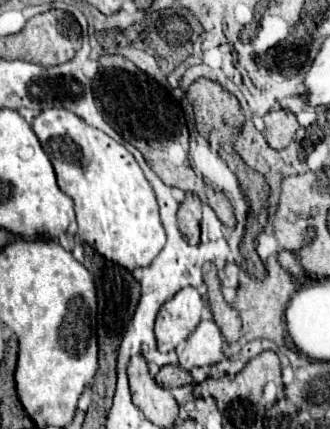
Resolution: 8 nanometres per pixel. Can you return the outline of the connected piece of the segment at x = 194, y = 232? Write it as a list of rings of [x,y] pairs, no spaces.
[[[188,193],[178,209],[178,227],[190,245],[200,243],[200,199]]]

